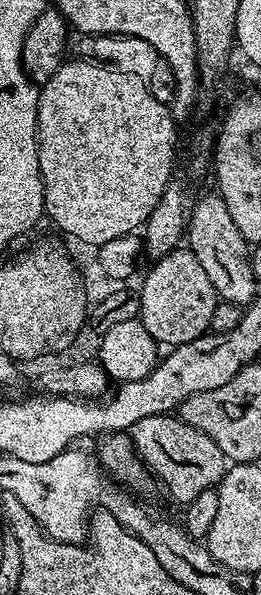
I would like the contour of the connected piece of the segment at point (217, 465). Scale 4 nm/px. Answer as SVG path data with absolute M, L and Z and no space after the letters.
M176 415L148 416L143 422L135 422L131 439L152 479L156 483L158 480L169 491L170 498L178 500L181 506L188 506L203 494L203 490L216 488L227 471L227 461L219 446L215 446L207 434L195 430L195 426L187 426Z

